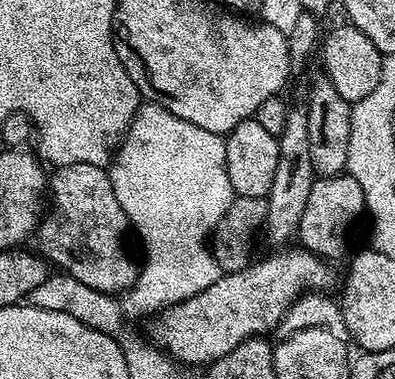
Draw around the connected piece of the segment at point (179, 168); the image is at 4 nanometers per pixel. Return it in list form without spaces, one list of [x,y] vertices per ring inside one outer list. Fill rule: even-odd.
[[[141,105],[107,167],[114,196],[118,196],[118,204],[122,204],[122,212],[126,212],[129,227],[144,245],[144,266],[142,262],[136,283],[123,296],[117,296],[86,288],[86,284],[74,280],[67,272],[52,272],[46,280],[42,280],[42,284],[38,284],[38,288],[29,292],[27,305],[46,308],[46,312],[66,312],[90,328],[115,335],[116,330],[123,328],[124,317],[159,315],[171,306],[177,306],[180,302],[190,300],[190,296],[198,296],[198,292],[210,288],[210,284],[214,284],[214,280],[218,280],[222,273],[210,249],[210,235],[222,216],[226,216],[226,208],[230,208],[234,197],[230,176],[226,176],[224,139],[225,135],[206,132],[206,128],[198,128],[198,124],[190,124],[188,120],[174,116],[174,112],[165,106]]]

